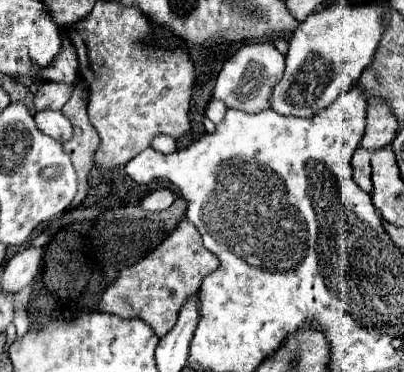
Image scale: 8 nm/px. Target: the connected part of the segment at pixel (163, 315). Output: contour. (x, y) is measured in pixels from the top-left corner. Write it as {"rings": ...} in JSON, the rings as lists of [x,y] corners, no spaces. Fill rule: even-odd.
{"rings":[[[183,219],[177,229],[155,249],[155,253],[143,257],[139,263],[125,269],[121,277],[117,277],[117,281],[103,293],[99,307],[101,311],[117,313],[121,317],[141,317],[161,337],[173,329],[181,305],[199,289],[201,281],[213,273],[217,265],[219,259],[203,247],[195,225]]]}

